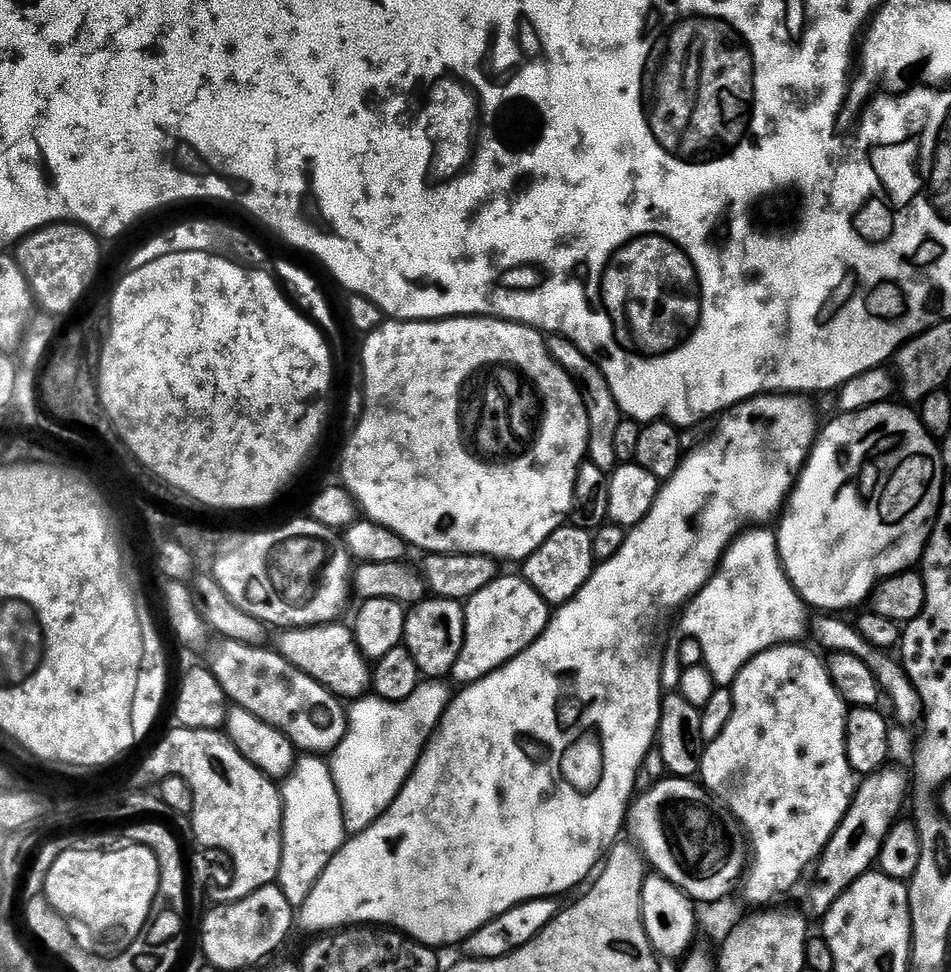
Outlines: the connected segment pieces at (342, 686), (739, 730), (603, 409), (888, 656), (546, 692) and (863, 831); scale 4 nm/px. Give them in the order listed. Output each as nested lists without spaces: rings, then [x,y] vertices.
[[[333,622],[331,624],[316,624],[312,628],[286,628],[279,633],[280,636],[274,643],[275,651],[280,653],[290,666],[302,670],[302,674],[310,674],[314,682],[318,682],[326,690],[330,690],[332,695],[344,702],[355,702],[369,695],[372,686],[372,668],[367,657],[362,654],[362,650],[356,641],[356,633],[351,627],[348,628],[344,622]]]
[[[800,642],[779,644],[777,648],[758,654],[741,670],[738,678],[730,685],[734,698],[734,710],[730,714],[730,722],[726,722],[726,730],[722,730],[718,738],[707,741],[699,779],[703,787],[727,809],[731,819],[737,824],[741,824],[742,818],[748,818],[750,822],[756,822],[754,818],[764,818],[764,804],[768,808],[770,796],[776,796],[778,790],[776,786],[782,776],[784,764],[788,770],[790,768],[788,764],[794,764],[798,752],[802,756],[802,752],[808,750],[808,744],[812,740],[814,742],[822,738],[838,740],[842,738],[842,732],[847,732],[850,711],[848,701],[842,698],[842,694],[836,688],[836,682],[828,670],[825,657],[819,651],[811,652],[802,645]]]
[[[552,336],[548,340],[548,349],[552,357],[564,367],[566,374],[570,374],[570,378],[576,383],[582,402],[586,406],[586,418],[590,426],[587,459],[604,472],[611,473],[618,464],[614,454],[614,438],[622,419],[622,413],[610,390],[610,382],[606,382],[606,378],[596,362],[586,354],[582,354],[582,350],[578,350],[578,346],[574,346],[574,342],[570,342],[564,336]]]
[[[820,614],[811,621],[810,636],[813,636],[819,647],[825,653],[835,654],[854,654],[866,666],[870,666],[872,673],[876,675],[876,681],[880,683],[880,691],[892,703],[892,708],[896,711],[896,716],[904,724],[919,725],[922,720],[922,709],[920,706],[920,695],[918,690],[913,686],[911,678],[906,674],[903,663],[891,651],[884,651],[878,646],[871,645],[870,642],[857,631],[857,625],[850,622],[847,624],[844,618],[836,614]]]
[[[765,394],[745,400],[731,409],[719,421],[720,433],[713,438],[712,444],[704,444],[697,452],[689,451],[685,455],[680,462],[680,469],[669,480],[663,481],[650,514],[646,514],[643,522],[625,535],[622,550],[618,550],[614,558],[593,567],[592,577],[586,586],[582,586],[572,600],[567,600],[551,613],[544,633],[509,664],[504,664],[497,672],[490,673],[478,682],[461,687],[460,693],[457,696],[455,693],[449,699],[444,717],[440,719],[440,727],[433,732],[398,798],[394,798],[382,818],[375,820],[366,830],[345,839],[338,854],[334,854],[326,866],[322,878],[318,878],[314,890],[310,890],[310,898],[306,898],[304,907],[299,909],[299,927],[301,924],[309,928],[312,934],[331,934],[353,926],[391,926],[418,944],[427,944],[433,950],[440,950],[443,944],[459,945],[470,934],[486,926],[486,922],[506,914],[518,904],[547,896],[563,897],[563,892],[578,887],[588,875],[591,877],[597,871],[606,853],[621,839],[620,832],[622,836],[625,831],[628,810],[636,792],[636,772],[642,766],[642,758],[653,751],[658,740],[660,701],[666,692],[663,684],[664,652],[656,648],[660,644],[660,619],[675,608],[683,609],[707,586],[720,567],[725,550],[741,532],[753,526],[767,525],[768,519],[772,515],[775,517],[785,507],[792,495],[794,478],[804,468],[818,435],[816,416],[804,400],[807,399],[800,394]]]
[[[881,770],[859,781],[846,818],[842,818],[838,830],[834,830],[826,850],[815,865],[816,885],[808,892],[808,904],[816,918],[823,918],[854,881],[873,871],[883,843],[893,825],[901,819],[900,811],[904,808],[908,784],[902,773],[888,771]]]

